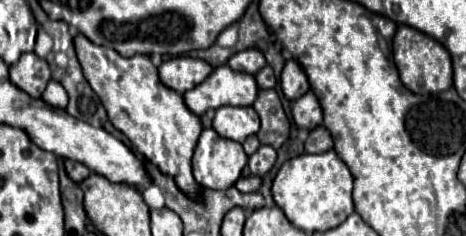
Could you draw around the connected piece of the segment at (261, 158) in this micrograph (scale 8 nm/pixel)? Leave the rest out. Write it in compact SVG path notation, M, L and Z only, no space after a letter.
M260 146L252 156L250 156L250 170L256 176L264 176L276 162L276 150L272 146Z

